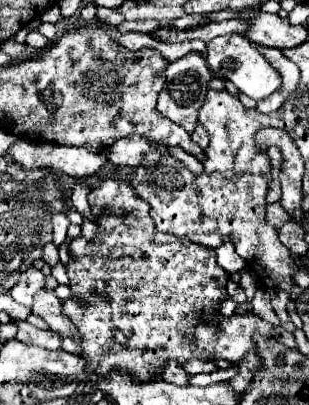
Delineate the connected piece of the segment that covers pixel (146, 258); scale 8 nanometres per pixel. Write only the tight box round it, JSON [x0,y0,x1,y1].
[62,177,274,383]

